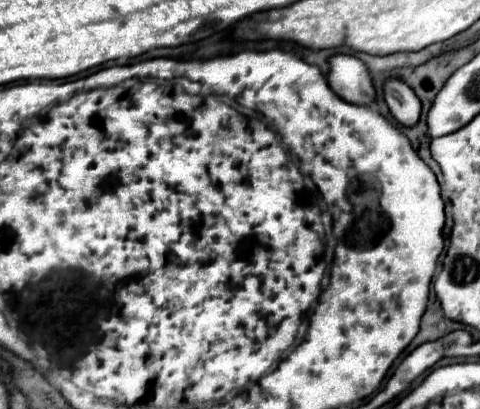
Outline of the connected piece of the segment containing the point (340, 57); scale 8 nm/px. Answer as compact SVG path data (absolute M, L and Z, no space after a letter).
M336 53L328 63L328 85L338 97L358 105L374 103L374 85L368 67L358 57Z

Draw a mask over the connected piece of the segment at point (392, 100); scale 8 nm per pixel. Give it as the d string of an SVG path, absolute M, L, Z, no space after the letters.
M388 77L384 81L384 101L392 113L392 117L402 123L404 127L412 127L420 119L420 99L408 87L402 79L398 77Z

